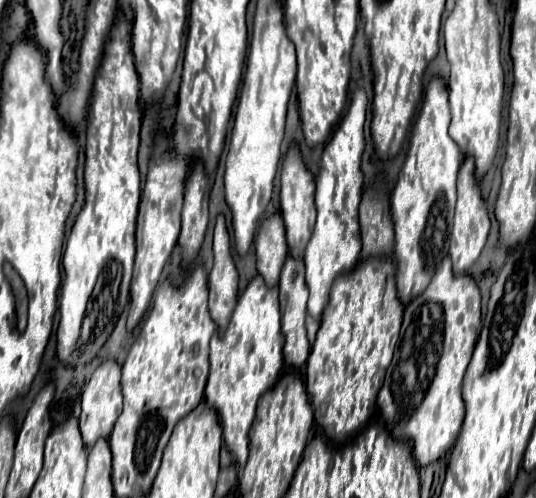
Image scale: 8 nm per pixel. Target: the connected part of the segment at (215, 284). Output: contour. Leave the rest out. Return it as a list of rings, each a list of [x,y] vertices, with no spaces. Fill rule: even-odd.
[[[217,216],[213,233],[213,270],[209,274],[209,312],[221,332],[237,304],[237,268],[231,256],[231,238],[225,218]]]

